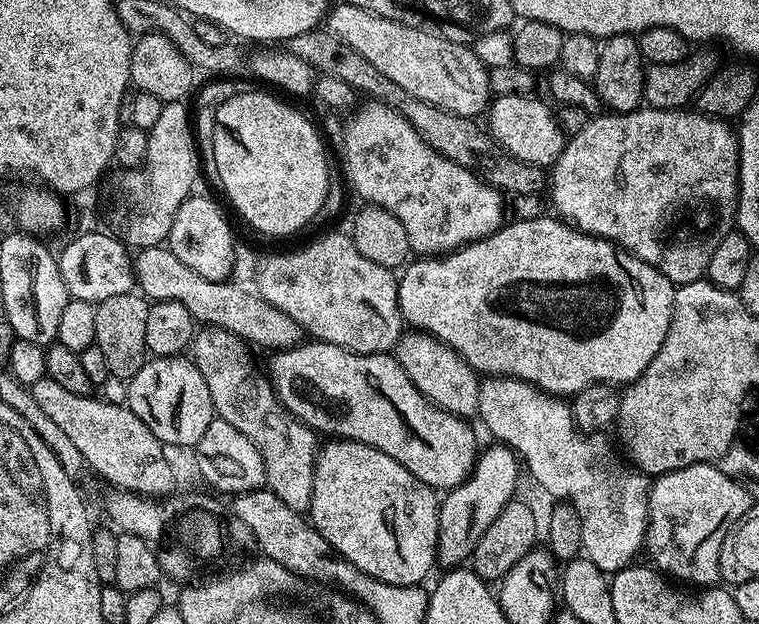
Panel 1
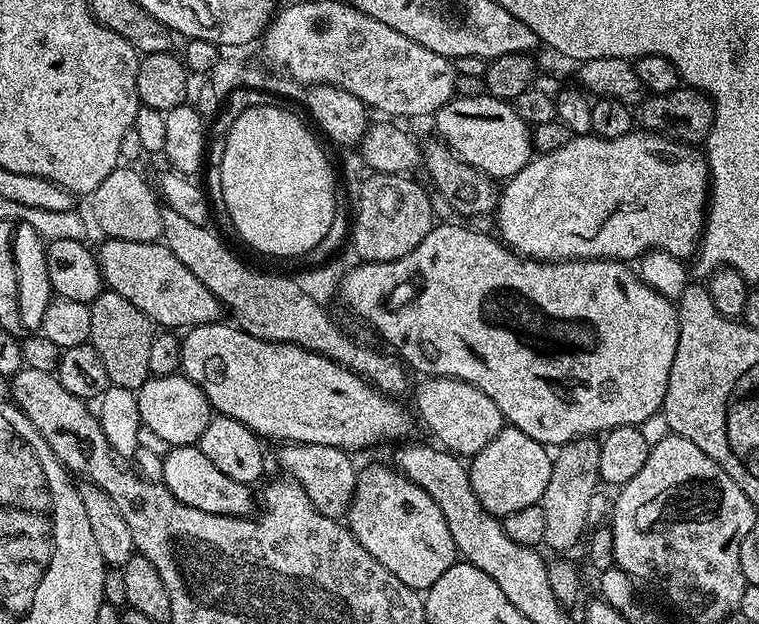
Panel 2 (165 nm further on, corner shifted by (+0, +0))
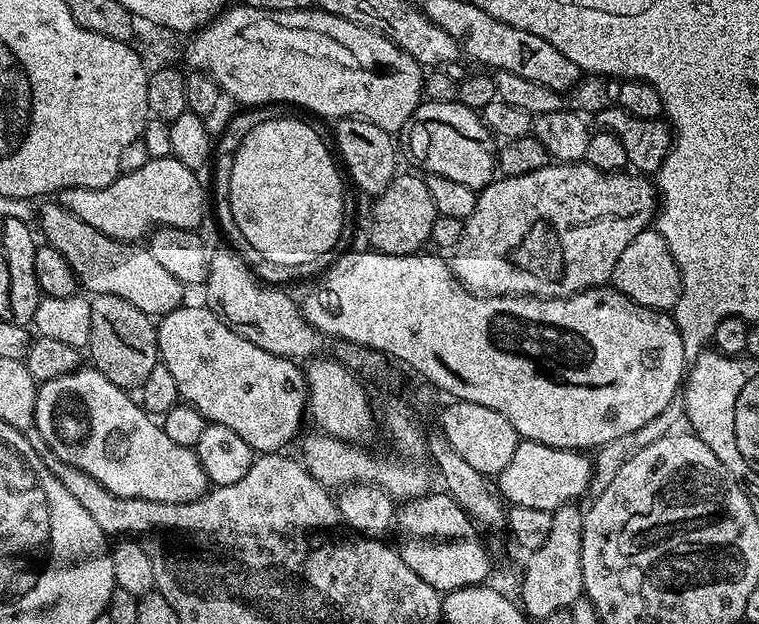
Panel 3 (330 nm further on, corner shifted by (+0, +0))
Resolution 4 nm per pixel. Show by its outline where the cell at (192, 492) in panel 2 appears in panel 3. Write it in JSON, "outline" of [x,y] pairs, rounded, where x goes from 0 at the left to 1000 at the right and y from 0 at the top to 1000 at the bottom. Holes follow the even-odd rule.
{"outline":[[[107,587],[99,596],[92,599],[82,599],[82,606],[71,606],[70,609],[59,609],[49,620],[47,625],[47,688],[53,697],[55,712],[59,712],[66,723],[74,729],[72,736],[80,744],[91,744],[103,753],[108,753],[111,760],[119,760],[119,766],[124,766],[126,772],[134,779],[140,779],[140,785],[145,785],[145,792],[155,792],[161,798],[187,798],[188,801],[202,801],[203,804],[213,804],[215,808],[252,808],[257,809],[275,787],[277,777],[274,761],[266,753],[264,737],[258,732],[254,720],[245,715],[235,715],[235,708],[224,708],[224,700],[219,697],[219,689],[204,671],[196,668],[188,652],[178,639],[174,641],[165,623],[150,619],[150,612],[145,612],[145,606],[140,606],[134,598],[120,587]]]}

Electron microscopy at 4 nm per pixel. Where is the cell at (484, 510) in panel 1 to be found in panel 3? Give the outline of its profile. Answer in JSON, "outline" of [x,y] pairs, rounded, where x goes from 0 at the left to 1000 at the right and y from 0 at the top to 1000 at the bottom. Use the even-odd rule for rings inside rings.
{"outline":[[[686,704],[681,710],[676,732],[667,740],[667,753],[661,753],[656,764],[659,793],[671,809],[700,811],[704,817],[719,817],[731,821],[742,808],[763,803],[763,795],[775,788],[775,776],[779,772],[781,739],[768,723],[751,718],[726,718],[714,715],[702,705]]]}

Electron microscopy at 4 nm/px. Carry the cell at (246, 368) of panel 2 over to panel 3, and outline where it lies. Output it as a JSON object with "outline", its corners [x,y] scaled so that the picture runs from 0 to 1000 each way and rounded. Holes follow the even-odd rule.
{"outline":[[[238,490],[228,500],[209,508],[206,519],[206,546],[211,556],[211,577],[229,599],[235,612],[238,643],[260,654],[270,675],[303,683],[308,696],[324,702],[333,726],[369,724],[390,697],[394,700],[395,678],[403,673],[406,646],[406,615],[401,609],[401,590],[389,577],[345,561],[335,548],[324,548],[314,534],[306,530],[278,494],[248,494]]]}

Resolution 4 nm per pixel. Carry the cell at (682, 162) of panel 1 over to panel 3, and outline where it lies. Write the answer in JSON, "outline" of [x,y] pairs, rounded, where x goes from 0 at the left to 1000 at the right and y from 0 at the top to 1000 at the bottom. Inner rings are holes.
{"outline":[[[723,260],[714,272],[704,272],[704,279],[653,285],[639,301],[631,303],[623,341],[611,353],[611,373],[593,410],[596,436],[617,466],[626,468],[630,474],[721,474],[722,478],[755,474],[763,468],[771,468],[775,462],[800,457],[805,450],[806,434],[819,409],[819,401],[829,394],[838,375],[860,357],[866,338],[867,308],[852,280],[834,279],[827,272],[794,276],[768,260],[758,263]]]}

